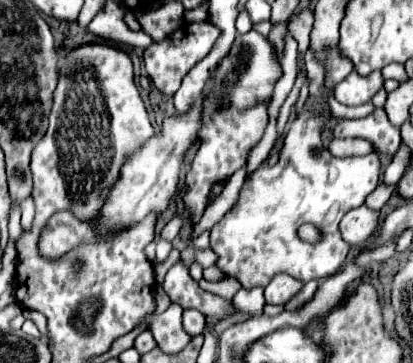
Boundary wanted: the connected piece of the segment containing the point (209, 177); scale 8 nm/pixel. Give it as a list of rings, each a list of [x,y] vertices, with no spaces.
[[[255,30],[247,32],[247,34],[237,34],[237,38],[231,44],[229,54],[217,64],[217,68],[213,70],[207,88],[209,94],[203,98],[203,112],[201,112],[201,130],[199,130],[199,150],[191,162],[191,170],[187,172],[187,192],[183,196],[185,208],[189,210],[191,216],[191,226],[195,226],[203,212],[209,206],[209,198],[213,196],[213,186],[221,184],[225,186],[229,182],[229,178],[247,164],[249,158],[249,150],[263,138],[263,132],[269,124],[269,102],[273,98],[273,88],[279,82],[279,78],[283,76],[283,68],[279,64],[277,58],[277,50],[275,46],[261,34],[257,34]]]

